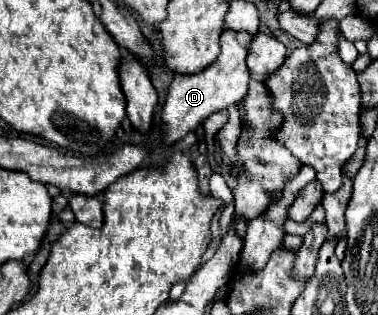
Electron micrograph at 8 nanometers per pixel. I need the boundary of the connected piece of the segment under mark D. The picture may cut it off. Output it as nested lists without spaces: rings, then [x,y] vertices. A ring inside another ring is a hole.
[[[224,30],[220,36],[220,54],[208,68],[204,68],[194,76],[180,76],[180,74],[174,76],[160,114],[160,132],[162,132],[160,140],[164,144],[170,146],[180,142],[188,132],[200,128],[208,116],[228,108],[230,104],[240,102],[246,96],[250,78],[246,66],[246,50],[250,46],[250,40],[252,36],[248,32]]]

